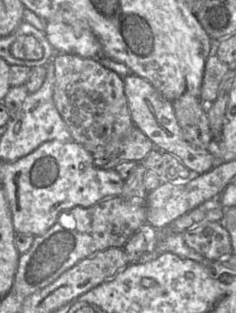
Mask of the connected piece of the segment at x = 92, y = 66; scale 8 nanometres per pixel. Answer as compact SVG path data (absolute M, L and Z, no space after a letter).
M56 53L50 61L54 66L55 83L53 100L67 124L72 141L90 153L99 147L123 138L135 126L124 92L123 78L104 67L96 58L82 58Z

